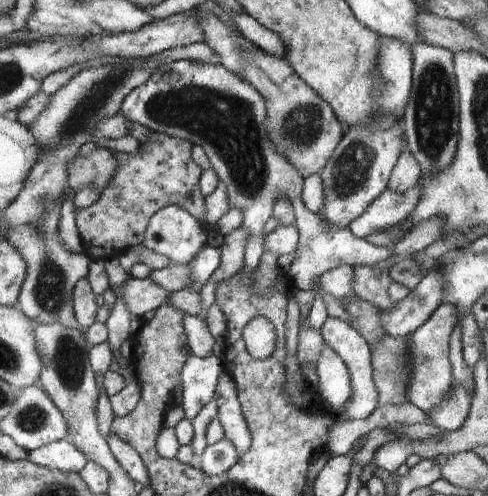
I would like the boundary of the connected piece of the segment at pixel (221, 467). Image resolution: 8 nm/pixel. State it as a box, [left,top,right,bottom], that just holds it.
[197,438,239,477]

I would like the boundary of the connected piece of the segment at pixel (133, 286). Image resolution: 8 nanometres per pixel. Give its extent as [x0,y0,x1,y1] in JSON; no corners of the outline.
[121,277,169,318]

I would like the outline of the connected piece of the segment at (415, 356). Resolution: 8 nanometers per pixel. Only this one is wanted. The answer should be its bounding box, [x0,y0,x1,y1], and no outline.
[409,303,459,415]

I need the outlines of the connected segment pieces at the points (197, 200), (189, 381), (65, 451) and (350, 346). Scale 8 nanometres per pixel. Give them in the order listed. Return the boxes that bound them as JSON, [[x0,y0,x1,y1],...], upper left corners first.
[[75,131,205,262],[182,355,224,419],[26,439,88,473],[321,317,379,419]]

